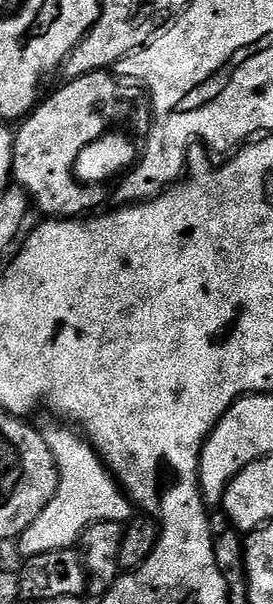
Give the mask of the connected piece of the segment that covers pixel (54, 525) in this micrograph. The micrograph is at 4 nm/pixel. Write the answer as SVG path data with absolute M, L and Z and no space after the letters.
M60 427L64 428L56 428L52 433L49 431L46 436L60 471L60 486L46 510L42 510L42 514L38 514L38 518L34 518L34 522L30 522L28 529L18 537L18 545L25 557L71 548L90 526L105 520L128 522L134 516L132 501L109 472L100 453L75 427Z

